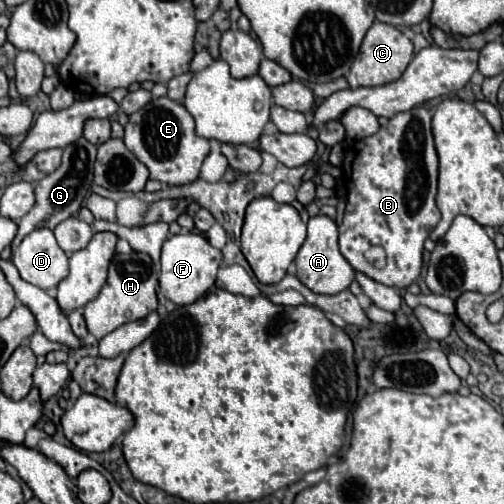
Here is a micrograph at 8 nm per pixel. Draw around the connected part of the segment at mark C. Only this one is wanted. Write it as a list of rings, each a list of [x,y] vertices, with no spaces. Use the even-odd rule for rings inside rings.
[[[374,21],[362,41],[358,57],[352,63],[348,85],[352,89],[358,89],[358,87],[374,87],[374,85],[386,85],[390,81],[396,81],[404,73],[412,57],[414,57],[414,47],[412,47],[412,41],[404,33],[400,33],[392,25]]]

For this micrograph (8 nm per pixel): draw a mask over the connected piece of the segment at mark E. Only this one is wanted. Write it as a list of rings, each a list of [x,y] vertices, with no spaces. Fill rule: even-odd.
[[[168,97],[152,99],[146,107],[132,113],[124,131],[126,147],[138,157],[138,161],[142,161],[148,167],[150,179],[160,183],[186,185],[196,181],[200,165],[210,153],[210,141],[194,133],[192,115],[184,109],[184,105]]]

